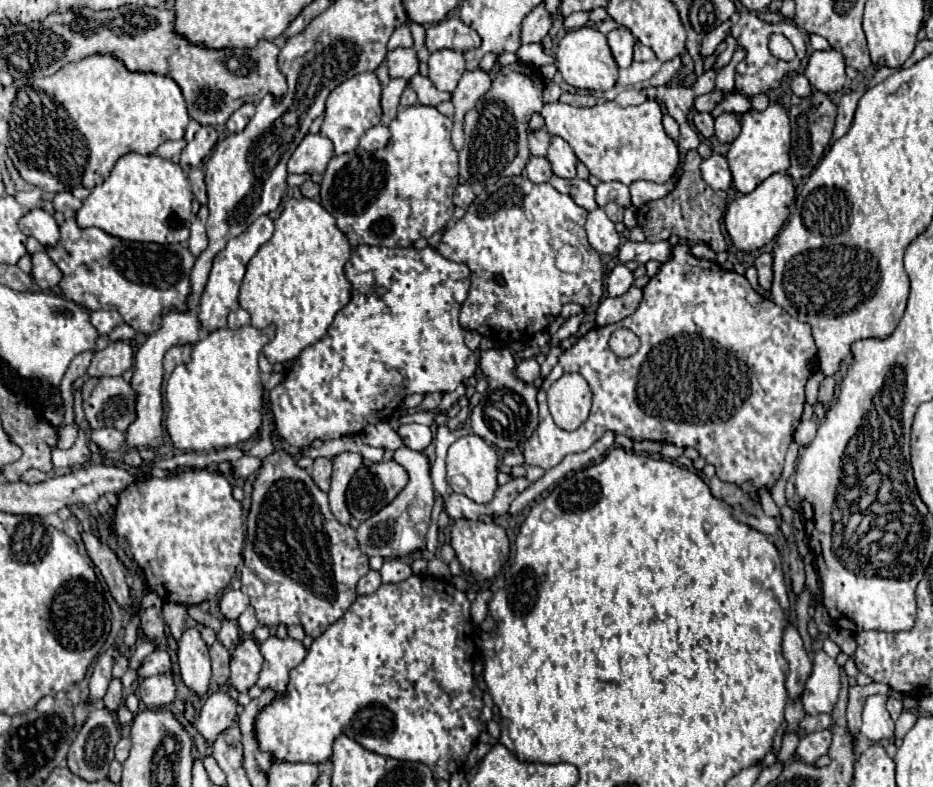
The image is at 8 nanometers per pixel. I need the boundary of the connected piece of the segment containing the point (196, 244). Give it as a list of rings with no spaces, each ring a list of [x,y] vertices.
[[[201,206],[197,212],[195,222],[191,224],[191,238],[187,242],[187,248],[193,256],[199,256],[207,248],[207,236],[205,236],[205,222],[207,222],[207,206]]]

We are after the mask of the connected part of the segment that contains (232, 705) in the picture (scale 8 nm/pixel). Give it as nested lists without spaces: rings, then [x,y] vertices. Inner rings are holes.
[[[215,692],[207,698],[197,720],[197,730],[209,746],[215,744],[221,732],[233,726],[233,722],[237,720],[235,708],[237,708],[237,702],[231,700],[227,692]]]

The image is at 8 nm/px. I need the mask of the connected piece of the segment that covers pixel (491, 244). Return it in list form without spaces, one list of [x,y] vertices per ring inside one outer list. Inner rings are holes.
[[[511,176],[511,178],[501,178],[497,180],[495,186],[491,186],[491,190],[485,190],[483,194],[479,194],[475,198],[475,202],[471,204],[471,208],[467,208],[467,214],[453,226],[453,228],[447,228],[443,238],[441,238],[441,244],[437,246],[437,252],[447,258],[447,260],[453,260],[453,262],[463,262],[469,266],[471,270],[471,292],[467,296],[467,300],[463,302],[461,306],[461,314],[459,314],[459,322],[465,330],[473,330],[473,332],[479,332],[481,336],[485,338],[491,338],[491,340],[501,340],[501,342],[527,342],[533,338],[533,334],[537,332],[545,332],[549,328],[549,324],[561,314],[561,308],[563,304],[567,302],[575,302],[575,304],[581,304],[583,308],[591,306],[593,302],[599,302],[601,296],[603,296],[603,264],[601,264],[601,258],[599,254],[587,244],[587,236],[585,236],[585,220],[587,220],[587,210],[579,208],[567,194],[561,194],[557,192],[551,184],[531,184],[531,180],[527,180],[527,176]],[[565,244],[571,244],[571,246],[577,246],[581,256],[583,256],[583,266],[579,272],[575,274],[567,274],[567,272],[561,272],[555,264],[555,256],[557,256],[557,250]]]

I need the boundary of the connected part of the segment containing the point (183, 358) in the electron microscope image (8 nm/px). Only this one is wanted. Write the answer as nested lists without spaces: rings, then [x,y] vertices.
[[[181,344],[181,346],[173,346],[165,352],[165,358],[163,358],[163,368],[165,368],[165,378],[173,372],[173,368],[177,364],[183,364],[187,362],[191,356],[191,344]]]

